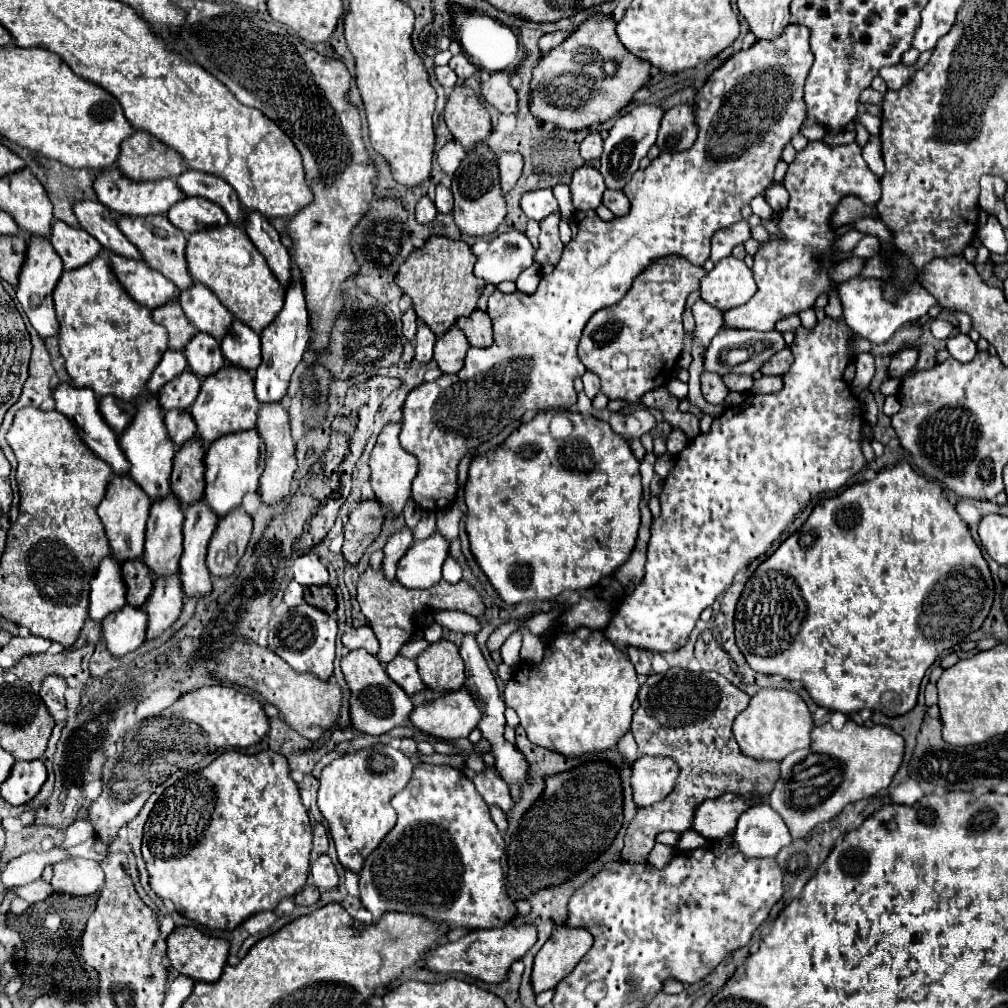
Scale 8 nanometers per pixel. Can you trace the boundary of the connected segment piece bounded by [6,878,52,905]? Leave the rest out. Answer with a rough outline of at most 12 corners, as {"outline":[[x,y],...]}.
{"outline":[[42,878],[28,884],[6,888],[30,905],[46,900],[52,886]]}

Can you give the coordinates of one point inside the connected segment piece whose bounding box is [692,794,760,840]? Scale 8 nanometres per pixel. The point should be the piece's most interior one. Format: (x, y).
(713, 819)

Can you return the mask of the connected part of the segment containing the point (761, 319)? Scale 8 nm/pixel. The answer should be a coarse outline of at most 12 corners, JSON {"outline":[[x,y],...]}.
{"outline":[[856,142],[788,166],[784,240],[754,256],[758,292],[724,328],[772,330],[830,292],[830,214],[880,200]]}

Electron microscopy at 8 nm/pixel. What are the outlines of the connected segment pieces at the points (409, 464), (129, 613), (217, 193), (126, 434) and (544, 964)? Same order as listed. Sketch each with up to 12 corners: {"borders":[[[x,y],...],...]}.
{"borders":[[[384,426],[370,452],[370,484],[392,516],[410,500],[418,460]],[[144,608],[102,620],[102,640],[124,656],[146,640]],[[186,170],[176,178],[186,196],[222,206],[234,224],[244,208],[218,176]],[[156,394],[136,398],[118,436],[130,476],[152,500],[170,494],[174,448]],[[558,926],[534,958],[532,992],[554,988],[592,946],[584,928]]]}

